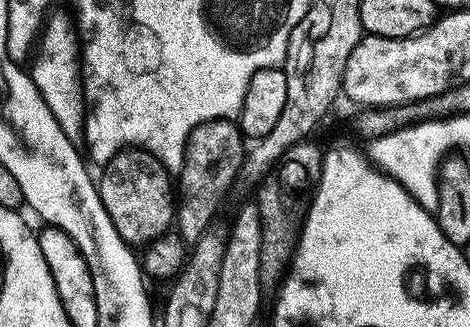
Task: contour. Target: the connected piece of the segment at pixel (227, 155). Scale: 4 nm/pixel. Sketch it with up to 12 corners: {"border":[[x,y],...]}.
{"border":[[230,119],[190,132],[176,229],[193,243],[235,188],[247,148]]}

